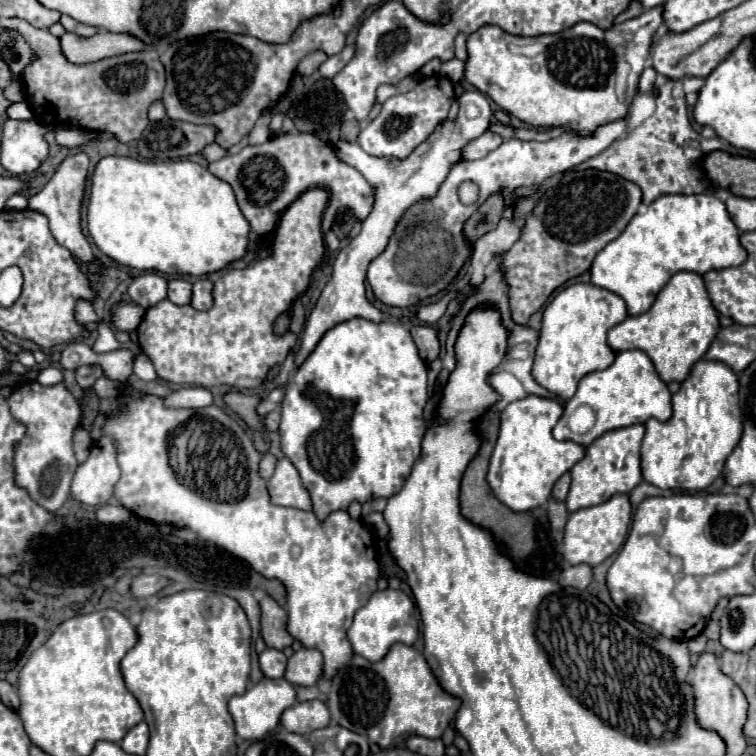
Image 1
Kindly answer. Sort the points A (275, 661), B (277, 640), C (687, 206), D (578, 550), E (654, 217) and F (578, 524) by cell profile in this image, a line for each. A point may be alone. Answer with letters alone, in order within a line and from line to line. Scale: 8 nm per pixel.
A
B
C E
D F

